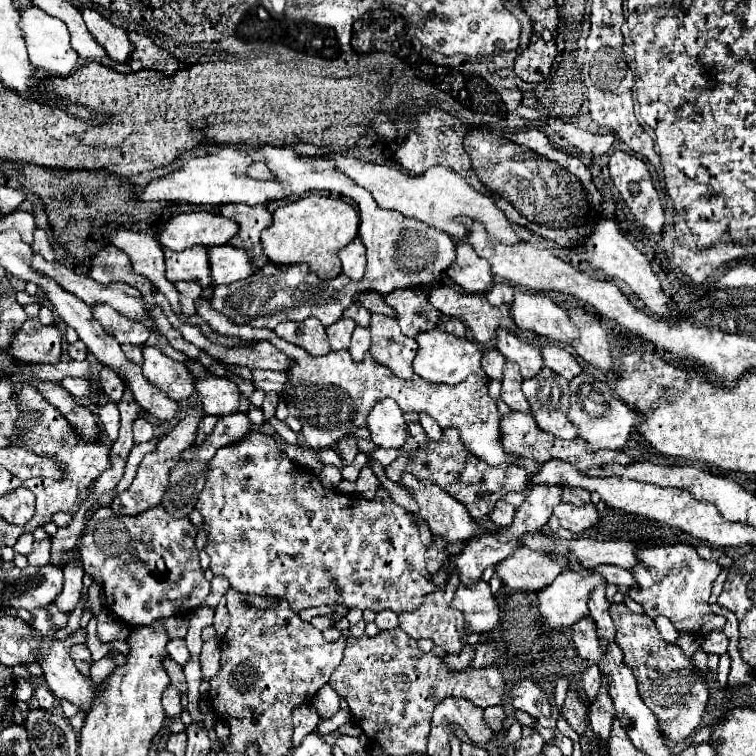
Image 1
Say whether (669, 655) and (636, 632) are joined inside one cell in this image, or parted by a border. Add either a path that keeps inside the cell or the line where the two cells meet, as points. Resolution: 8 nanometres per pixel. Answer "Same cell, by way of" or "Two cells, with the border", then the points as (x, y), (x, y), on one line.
Same cell, by way of (662, 648)

